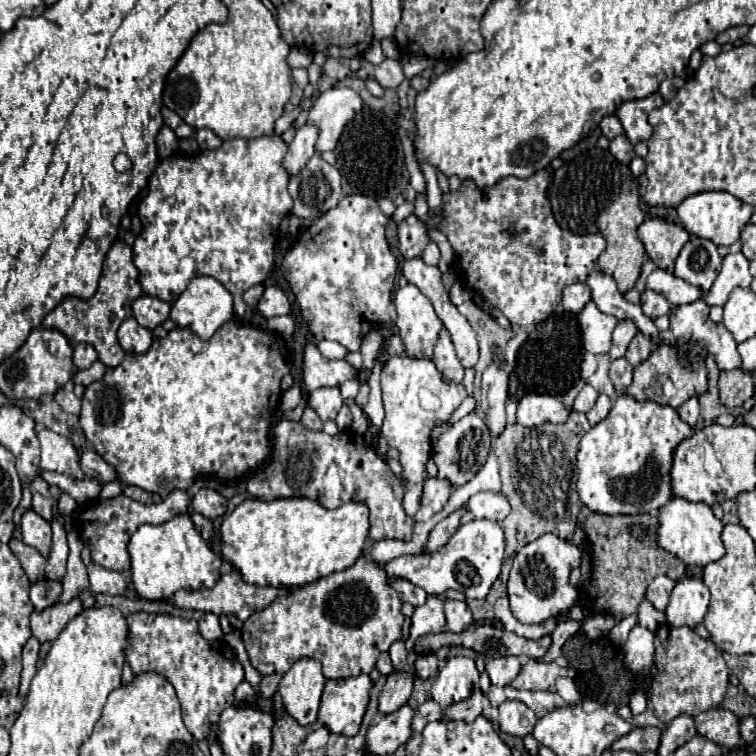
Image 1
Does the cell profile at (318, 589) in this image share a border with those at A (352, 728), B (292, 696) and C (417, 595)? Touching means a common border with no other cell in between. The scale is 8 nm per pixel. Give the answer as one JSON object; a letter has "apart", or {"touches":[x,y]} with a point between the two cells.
{"A":{"touches":[347,677]},"B":{"touches":[309,658]},"C":{"touches":[397,593]}}

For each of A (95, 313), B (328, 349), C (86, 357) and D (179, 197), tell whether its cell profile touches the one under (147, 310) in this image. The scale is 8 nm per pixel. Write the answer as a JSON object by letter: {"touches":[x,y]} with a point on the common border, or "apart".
{"A":{"touches":[131,303]},"B":"apart","C":"apart","D":{"touches":[157,297]}}

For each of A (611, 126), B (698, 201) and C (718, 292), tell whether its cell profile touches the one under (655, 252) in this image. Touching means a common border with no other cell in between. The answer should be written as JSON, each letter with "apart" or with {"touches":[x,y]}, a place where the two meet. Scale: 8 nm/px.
{"A":"apart","B":{"touches":[685,229]},"C":"apart"}

